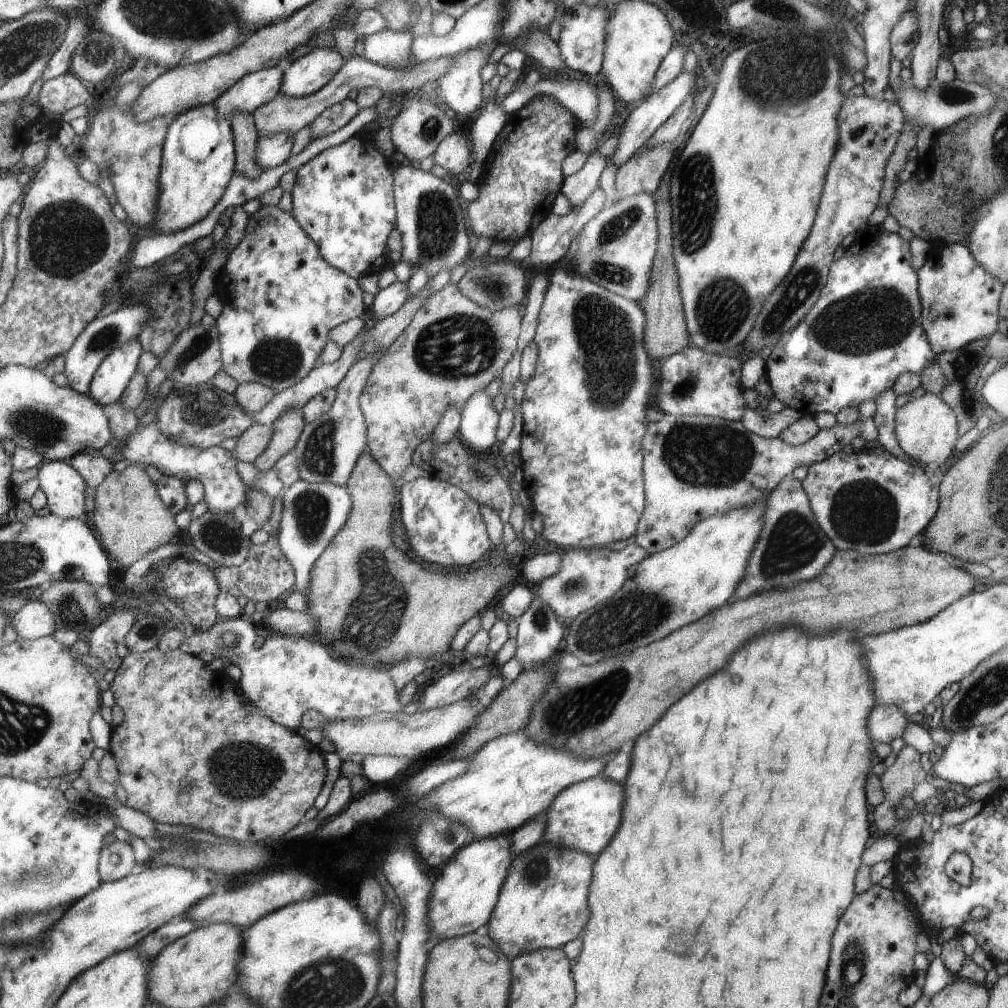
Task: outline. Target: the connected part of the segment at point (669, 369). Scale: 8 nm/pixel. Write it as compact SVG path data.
M684 347L662 361L656 409L674 416L700 415L740 421L747 406L741 384L742 363L736 357Z

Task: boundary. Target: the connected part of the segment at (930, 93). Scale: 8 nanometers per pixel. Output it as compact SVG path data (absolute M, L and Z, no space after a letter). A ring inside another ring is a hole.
M936 78L924 92L919 91L912 82L907 84L903 81L898 94L892 88L889 89L895 93L894 101L900 104L905 112L906 121L910 121L919 130L923 126L931 126L936 133L967 116L987 113L994 106L994 93L988 86L980 83L967 83L960 79L942 84Z

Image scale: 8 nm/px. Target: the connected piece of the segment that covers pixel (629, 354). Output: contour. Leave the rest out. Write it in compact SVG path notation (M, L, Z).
M560 262L555 264L555 267L551 270L549 285L547 288L547 293L545 294L545 299L543 305L541 306L541 311L539 312L539 321L537 324L537 329L535 332L535 337L533 341L538 345L538 358L537 365L535 368L535 373L527 380L525 384L525 395L522 400L521 410L523 413L523 427L521 432L521 445L519 449L520 460L519 465L523 470L523 480L524 486L521 489L521 493L525 499L528 499L532 503L532 508L540 514L543 518L543 527L542 532L539 535L539 538L542 540L548 540L552 544L558 544L558 546L570 546L570 548L579 549L579 548L592 548L592 547L606 547L610 542L615 540L627 539L635 534L637 531L638 525L641 522L641 516L643 510L646 506L646 494L645 494L645 482L643 479L643 446L642 441L644 440L644 435L646 434L646 429L648 424L644 422L646 420L646 408L650 404L650 394L654 390L654 384L656 384L656 376L654 376L654 368L652 368L652 362L650 362L650 356L646 352L645 348L645 336L646 336L646 316L644 316L644 310L642 310L642 304L638 301L633 301L632 299L627 299L618 293L610 292L608 289L605 289L602 285L598 285L592 279L587 279L582 273L575 271L572 267L568 265L562 265Z

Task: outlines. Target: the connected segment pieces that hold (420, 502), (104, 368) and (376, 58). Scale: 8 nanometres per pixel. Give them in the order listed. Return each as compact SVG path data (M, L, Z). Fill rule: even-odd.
M431 476L419 477L406 481L400 488L400 496L401 520L408 538L406 546L412 544L418 558L440 566L470 566L490 550L493 542L482 520L481 505L465 489Z
M137 338L116 348L97 372L90 395L104 406L120 401L137 372L138 358L143 351Z
M390 29L362 36L364 58L370 62L393 69L410 68L413 64L411 47L414 34Z

